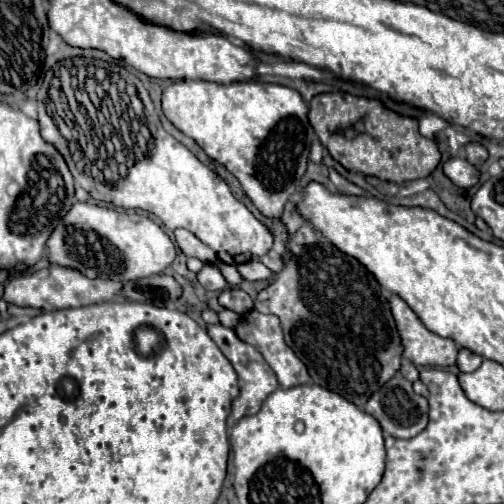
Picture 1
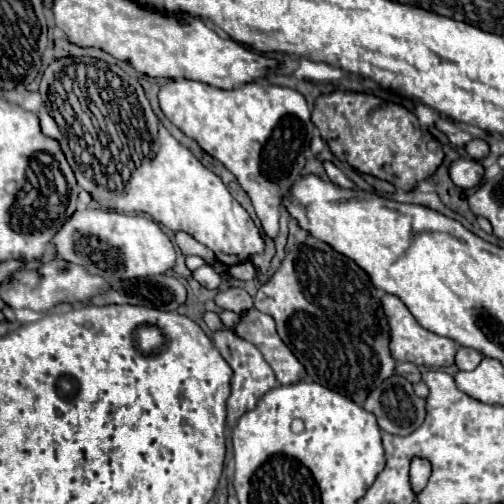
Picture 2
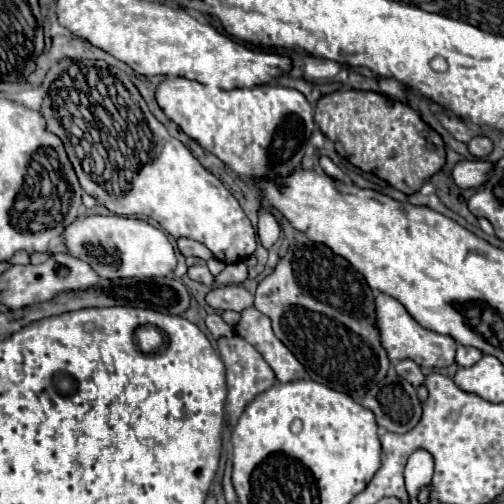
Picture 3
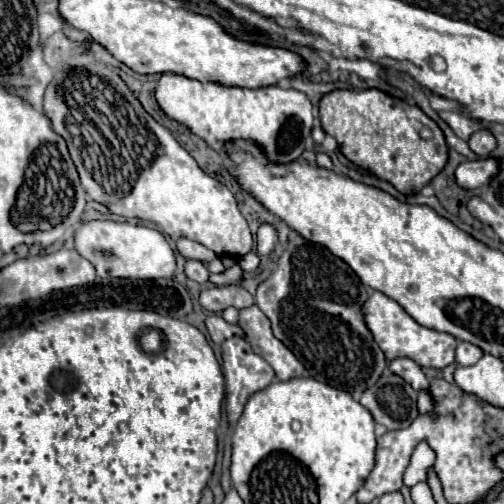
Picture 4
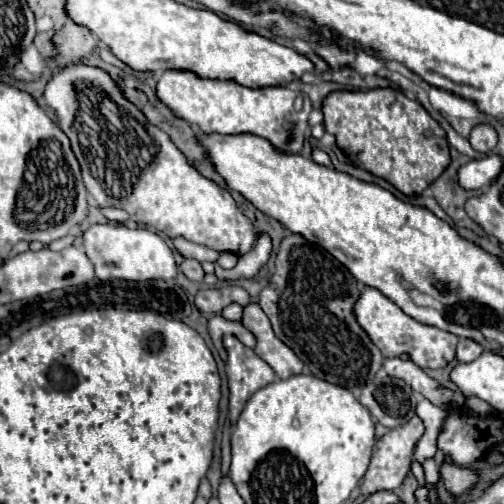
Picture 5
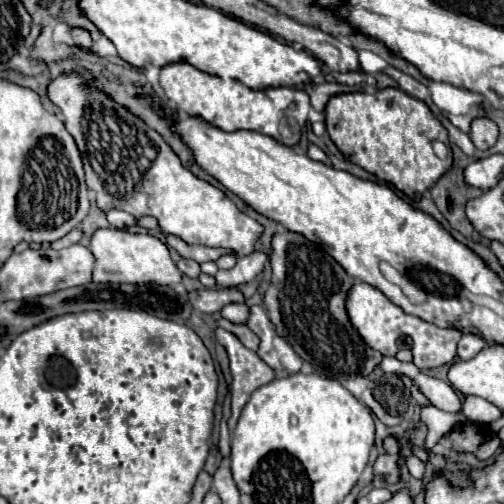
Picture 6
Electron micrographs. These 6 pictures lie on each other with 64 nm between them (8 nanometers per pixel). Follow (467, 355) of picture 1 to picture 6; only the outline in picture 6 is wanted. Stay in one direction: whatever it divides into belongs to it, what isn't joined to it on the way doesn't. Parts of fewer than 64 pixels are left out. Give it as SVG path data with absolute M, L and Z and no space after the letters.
M464 334L458 342L458 358L460 360L470 360L474 358L482 348L486 346L486 342L478 336L478 334Z

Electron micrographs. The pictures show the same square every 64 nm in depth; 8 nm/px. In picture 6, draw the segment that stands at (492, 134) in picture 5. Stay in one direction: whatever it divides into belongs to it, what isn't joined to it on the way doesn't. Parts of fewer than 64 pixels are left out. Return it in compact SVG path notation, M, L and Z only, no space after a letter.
M478 118L472 122L472 130L470 130L470 140L474 142L476 148L480 150L488 150L496 144L498 140L498 126L488 120L488 118Z

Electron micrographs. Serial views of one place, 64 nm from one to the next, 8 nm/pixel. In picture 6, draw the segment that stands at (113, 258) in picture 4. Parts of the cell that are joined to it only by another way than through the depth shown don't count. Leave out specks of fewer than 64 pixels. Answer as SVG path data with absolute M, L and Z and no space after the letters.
M98 228L90 238L90 252L94 256L94 280L96 282L120 282L120 284L176 284L182 274L170 258L168 246L148 232L128 232L120 228Z

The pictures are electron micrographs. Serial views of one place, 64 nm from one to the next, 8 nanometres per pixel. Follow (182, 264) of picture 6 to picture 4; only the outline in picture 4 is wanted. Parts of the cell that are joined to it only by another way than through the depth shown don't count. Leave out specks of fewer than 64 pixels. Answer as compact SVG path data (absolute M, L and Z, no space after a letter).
M188 260L184 272L186 272L186 276L190 280L200 282L200 284L206 284L208 282L208 276L210 276L210 272L206 270L206 266L202 262L198 262L198 260Z

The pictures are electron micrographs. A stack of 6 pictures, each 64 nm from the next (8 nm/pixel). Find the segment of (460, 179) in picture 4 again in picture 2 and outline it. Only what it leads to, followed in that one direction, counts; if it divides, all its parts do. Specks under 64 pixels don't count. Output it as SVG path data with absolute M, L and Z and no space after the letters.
M458 158L450 164L448 168L450 172L450 178L456 186L460 188L474 188L480 184L482 176L484 176L484 168L480 166L480 162L474 162L474 160L464 160L464 158Z

